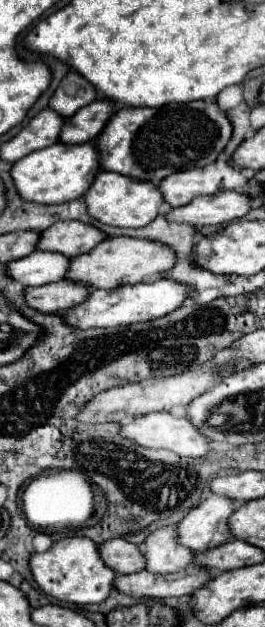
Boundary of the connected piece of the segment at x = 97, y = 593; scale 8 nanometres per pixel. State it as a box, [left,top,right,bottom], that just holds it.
[31,536,115,604]

